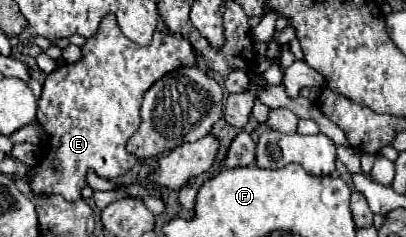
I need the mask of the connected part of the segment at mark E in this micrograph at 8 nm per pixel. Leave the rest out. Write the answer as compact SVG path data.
M112 16L104 18L98 34L86 40L82 54L80 62L62 64L44 82L38 122L50 134L50 142L38 158L34 174L28 176L36 194L60 194L68 202L82 198L80 188L86 186L88 168L112 180L136 164L136 156L126 152L126 140L140 126L144 92L168 70L196 64L190 42L180 34L156 32L152 44L138 46L120 34Z

